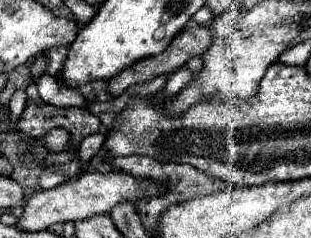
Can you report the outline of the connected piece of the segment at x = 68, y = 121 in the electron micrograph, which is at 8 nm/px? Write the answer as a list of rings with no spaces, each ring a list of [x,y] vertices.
[[[32,82],[26,88],[26,108],[18,120],[18,130],[30,136],[46,136],[52,128],[66,128],[70,132],[70,148],[78,150],[80,142],[100,130],[100,118],[86,108],[58,108],[46,104]]]

